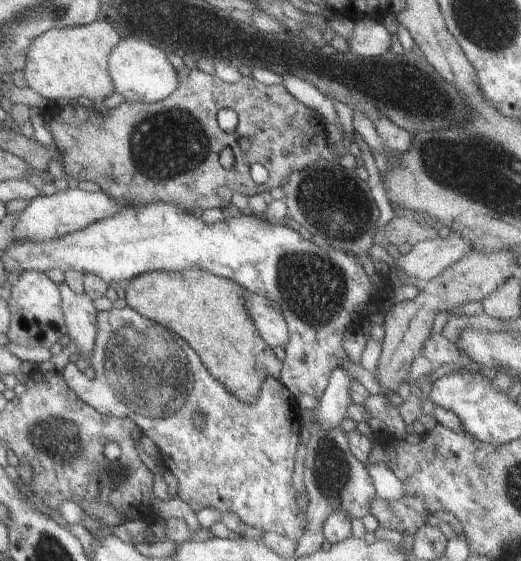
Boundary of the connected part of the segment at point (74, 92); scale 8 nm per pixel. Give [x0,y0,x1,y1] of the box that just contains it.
[21,21,122,108]

